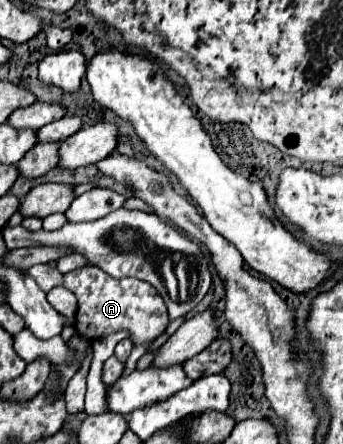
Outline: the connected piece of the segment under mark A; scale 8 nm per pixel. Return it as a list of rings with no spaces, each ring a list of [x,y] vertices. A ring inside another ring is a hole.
[[[84,265],[64,275],[64,287],[78,297],[74,327],[76,327],[76,335],[80,335],[86,341],[94,343],[112,333],[128,331],[130,341],[134,345],[144,345],[160,337],[170,323],[164,299],[146,281],[132,279],[132,277],[114,279],[94,265]]]

